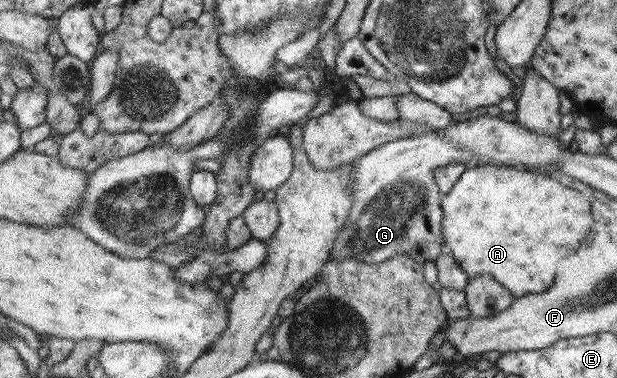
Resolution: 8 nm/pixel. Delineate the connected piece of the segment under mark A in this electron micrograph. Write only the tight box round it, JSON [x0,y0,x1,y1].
[441,164,591,298]

